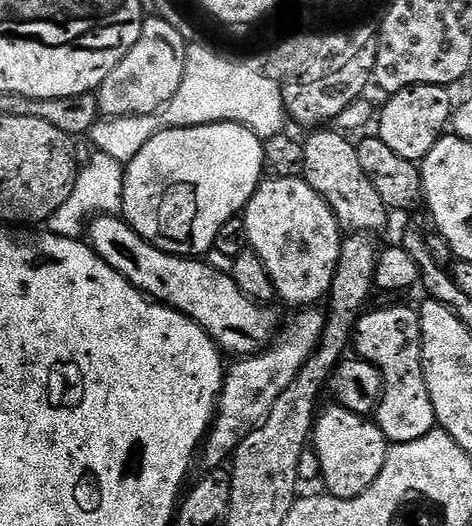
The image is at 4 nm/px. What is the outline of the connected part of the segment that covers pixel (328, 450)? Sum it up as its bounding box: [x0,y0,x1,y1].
[312,406,388,500]

